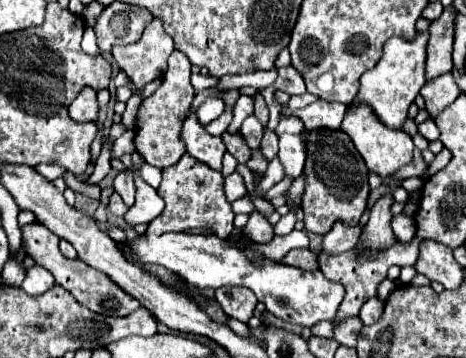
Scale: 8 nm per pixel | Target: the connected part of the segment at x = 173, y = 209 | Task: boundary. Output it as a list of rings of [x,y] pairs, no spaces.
[[[184,154],[178,164],[162,170],[162,184],[158,194],[164,198],[164,212],[148,224],[146,234],[166,234],[166,232],[184,232],[188,228],[204,226],[212,228],[218,238],[228,238],[232,232],[234,212],[230,210],[230,202],[224,196],[222,174],[210,170],[206,164],[194,160],[190,154]]]

